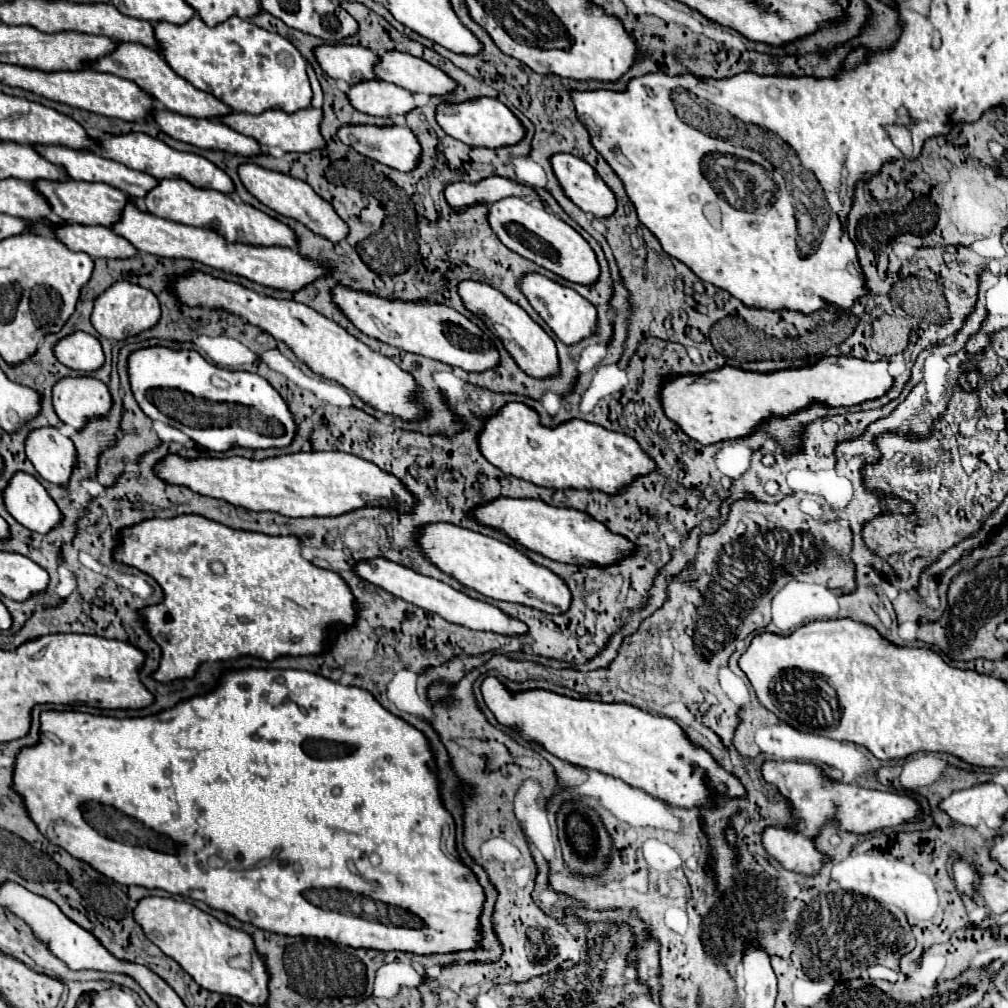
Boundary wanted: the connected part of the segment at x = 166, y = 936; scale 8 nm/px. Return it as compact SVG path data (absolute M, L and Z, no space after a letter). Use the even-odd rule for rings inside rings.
M143 897L133 909L133 919L141 925L143 933L167 957L175 959L203 989L233 995L253 1005L267 1001L267 969L263 959L253 951L253 941L245 931L233 929L195 905L171 897Z

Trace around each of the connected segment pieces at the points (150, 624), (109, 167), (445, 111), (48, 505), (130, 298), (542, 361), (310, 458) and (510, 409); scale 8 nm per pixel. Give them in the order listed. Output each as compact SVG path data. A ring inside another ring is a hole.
M201 515L145 519L119 531L113 559L153 577L163 589L161 603L139 609L147 633L161 647L159 669L151 675L161 683L193 677L195 667L201 661L229 661L241 655L253 655L267 661L281 655L317 655L323 651L323 643L327 641L325 629L329 625L351 625L355 621L353 595L345 581L337 573L319 569L303 559L299 539L291 535L275 537L233 529ZM213 561L223 563L225 571L221 575L211 571Z
M33 145L33 149L37 153L41 153L41 157L45 157L49 163L65 169L65 173L71 177L71 179L79 179L79 181L101 181L101 183L107 183L111 187L117 187L121 191L125 191L127 195L131 197L137 197L137 199L143 199L145 193L157 185L157 179L155 177L149 177L147 173L141 173L141 171L135 171L135 169L129 169L113 159L107 159L107 157L101 157L99 153L95 151L81 151L81 149L69 149L65 145Z
M475 97L475 99L467 99L463 103L441 103L437 107L435 119L447 135L451 135L467 145L473 145L473 147L513 145L525 133L519 119L499 99L493 99L493 97Z
M13 473L1 495L15 521L31 531L49 533L61 521L61 511L57 509L55 501L29 473Z
M117 281L117 285L111 285L109 289L105 289L105 293L101 293L101 297L97 297L91 313L91 325L97 329L99 335L121 341L127 335L135 335L153 327L159 321L159 315L159 301L149 289L143 289L129 281Z
M473 279L459 281L457 291L465 309L477 315L487 325L487 329L503 343L503 347L509 351L509 355L527 375L543 379L557 373L559 361L557 361L557 349L555 349L553 339L517 303L509 301L501 291L493 289L491 285L485 285Z
M311 451L267 457L263 461L247 457L181 457L165 455L153 467L153 473L171 485L189 487L195 493L223 499L253 511L275 511L287 517L329 517L341 515L365 505L391 505L409 511L413 497L403 489L397 477L381 471L377 465L343 451Z
M519 401L505 403L497 413L483 417L477 445L481 455L503 473L551 489L571 487L615 493L637 475L645 475L655 467L639 443L623 433L607 431L583 419L569 419L557 427L547 427L535 409Z

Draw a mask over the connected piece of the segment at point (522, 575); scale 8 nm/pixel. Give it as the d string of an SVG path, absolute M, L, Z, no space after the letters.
M429 523L417 529L415 545L421 549L423 557L443 573L451 575L465 587L483 593L485 597L529 605L547 613L563 613L569 607L571 595L561 577L533 563L515 547L493 537L449 523Z

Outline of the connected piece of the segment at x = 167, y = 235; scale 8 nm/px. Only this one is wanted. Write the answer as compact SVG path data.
M125 205L125 213L121 213L121 221L117 221L117 225L113 225L111 231L125 237L129 243L133 243L143 253L153 253L159 257L185 257L185 259L209 265L213 269L221 269L227 273L247 277L259 285L273 287L273 289L297 291L325 273L319 263L315 263L311 259L303 259L295 249L227 243L219 233L215 233L211 229L181 225L177 221L169 221L169 219L157 217L149 211L137 209L137 205Z

